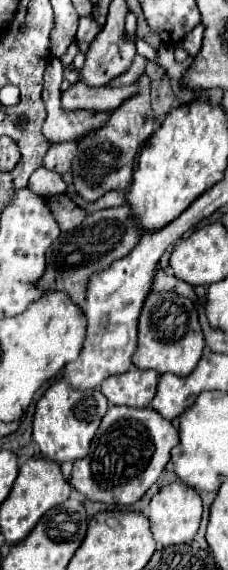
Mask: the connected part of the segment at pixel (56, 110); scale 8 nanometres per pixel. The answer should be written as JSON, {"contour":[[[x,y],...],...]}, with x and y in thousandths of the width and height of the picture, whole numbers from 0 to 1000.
{"contour":[[[215,104],[197,121],[189,177],[197,177],[197,216],[189,237],[215,251],[338,247],[382,230],[408,230],[461,216],[478,198],[443,195],[285,195],[268,188],[268,160],[250,160],[250,139],[276,139],[276,114],[259,104]]]}

